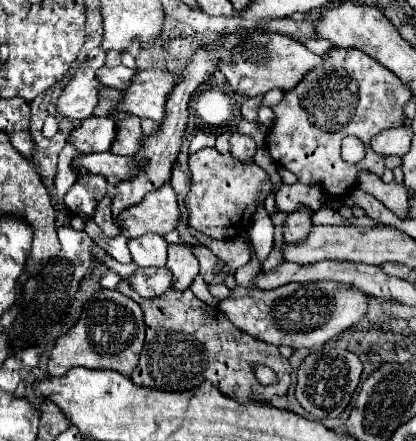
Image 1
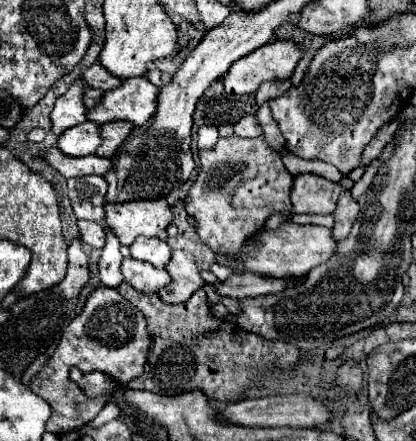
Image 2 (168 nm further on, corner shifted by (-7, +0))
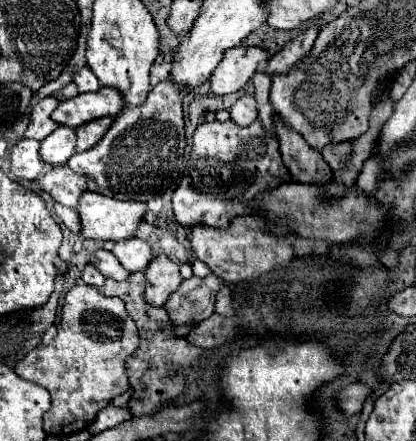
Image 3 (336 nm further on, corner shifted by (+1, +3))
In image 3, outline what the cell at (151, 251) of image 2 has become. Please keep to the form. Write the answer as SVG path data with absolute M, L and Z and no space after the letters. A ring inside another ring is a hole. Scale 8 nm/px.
M130 237L130 239L116 243L112 249L112 255L120 261L120 265L126 271L132 271L132 273L144 271L152 259L150 245L138 237Z

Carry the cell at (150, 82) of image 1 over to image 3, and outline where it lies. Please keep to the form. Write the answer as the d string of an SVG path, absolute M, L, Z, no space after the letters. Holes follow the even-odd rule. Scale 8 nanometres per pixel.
M102 87L96 93L84 93L76 99L66 99L58 103L54 113L50 115L58 125L66 127L80 127L88 121L100 119L100 117L116 117L122 111L122 97L112 87Z

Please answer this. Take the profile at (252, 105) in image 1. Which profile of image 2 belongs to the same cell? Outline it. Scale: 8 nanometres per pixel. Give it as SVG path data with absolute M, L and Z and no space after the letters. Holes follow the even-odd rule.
M290 80L280 82L280 84L262 84L262 86L256 90L256 104L258 104L258 106L266 104L268 100L272 100L272 98L276 98L276 96L284 94L290 86L292 86L292 84L290 84Z

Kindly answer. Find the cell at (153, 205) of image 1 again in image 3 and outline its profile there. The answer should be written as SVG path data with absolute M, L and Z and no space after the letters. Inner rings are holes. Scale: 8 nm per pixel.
M84 191L76 211L80 215L82 237L98 241L122 241L136 233L136 227L146 211L146 203L118 201L100 193Z

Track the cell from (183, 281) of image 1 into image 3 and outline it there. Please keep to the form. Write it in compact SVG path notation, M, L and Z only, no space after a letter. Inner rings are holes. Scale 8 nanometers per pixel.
M158 255L156 259L152 259L144 273L148 281L144 291L144 301L152 307L162 307L168 295L174 293L182 281L178 265L172 263L166 255Z

